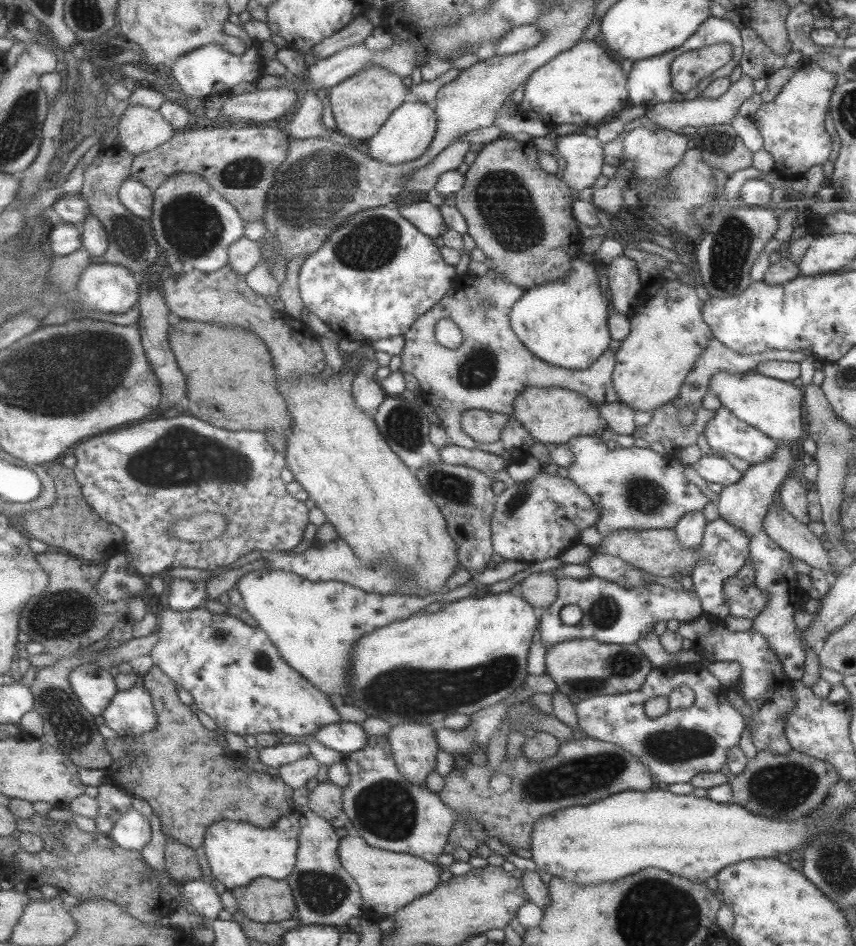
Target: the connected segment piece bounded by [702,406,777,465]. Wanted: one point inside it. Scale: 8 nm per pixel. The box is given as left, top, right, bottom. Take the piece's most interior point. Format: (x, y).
(724, 433)

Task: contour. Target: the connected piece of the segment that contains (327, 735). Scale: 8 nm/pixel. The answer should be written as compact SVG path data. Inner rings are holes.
M339 721L324 726L312 735L325 747L346 755L363 750L369 744L369 735L363 730L361 722Z

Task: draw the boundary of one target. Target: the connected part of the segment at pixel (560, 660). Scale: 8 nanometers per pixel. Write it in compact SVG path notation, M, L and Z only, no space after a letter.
M573 639L557 642L544 654L546 674L573 704L590 696L626 693L637 690L647 673L653 670L650 662L636 644L605 644L593 639Z

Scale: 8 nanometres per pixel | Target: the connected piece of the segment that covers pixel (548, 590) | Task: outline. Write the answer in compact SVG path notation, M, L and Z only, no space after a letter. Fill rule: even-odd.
M551 572L531 573L519 582L519 595L538 612L553 605L557 596L556 578Z

